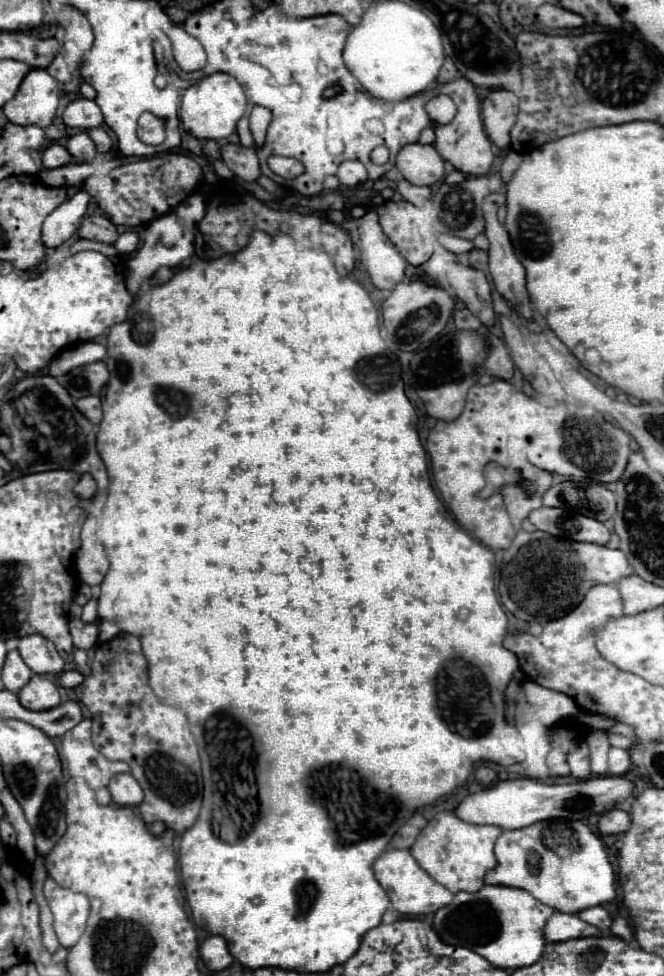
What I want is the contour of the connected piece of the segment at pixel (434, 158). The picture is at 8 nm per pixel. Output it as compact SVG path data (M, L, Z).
M408 144L396 156L396 168L416 186L432 186L445 175L445 161L432 144Z

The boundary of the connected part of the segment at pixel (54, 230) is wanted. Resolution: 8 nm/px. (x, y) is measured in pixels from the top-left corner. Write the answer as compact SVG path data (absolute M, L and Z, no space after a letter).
M86 190L76 192L72 198L68 198L64 204L60 204L42 226L42 242L50 248L60 246L66 242L72 234L76 234L78 224L82 222L82 216L86 214L90 196Z

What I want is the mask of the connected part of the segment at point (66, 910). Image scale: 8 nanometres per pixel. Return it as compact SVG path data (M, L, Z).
M46 878L44 882L44 896L54 914L54 932L60 940L60 946L72 948L86 928L88 898L58 886L52 878Z

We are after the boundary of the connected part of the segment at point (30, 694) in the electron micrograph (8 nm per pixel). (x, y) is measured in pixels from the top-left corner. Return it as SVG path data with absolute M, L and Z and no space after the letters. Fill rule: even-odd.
M34 674L30 682L18 692L18 700L28 710L50 710L60 704L60 692L54 680Z

